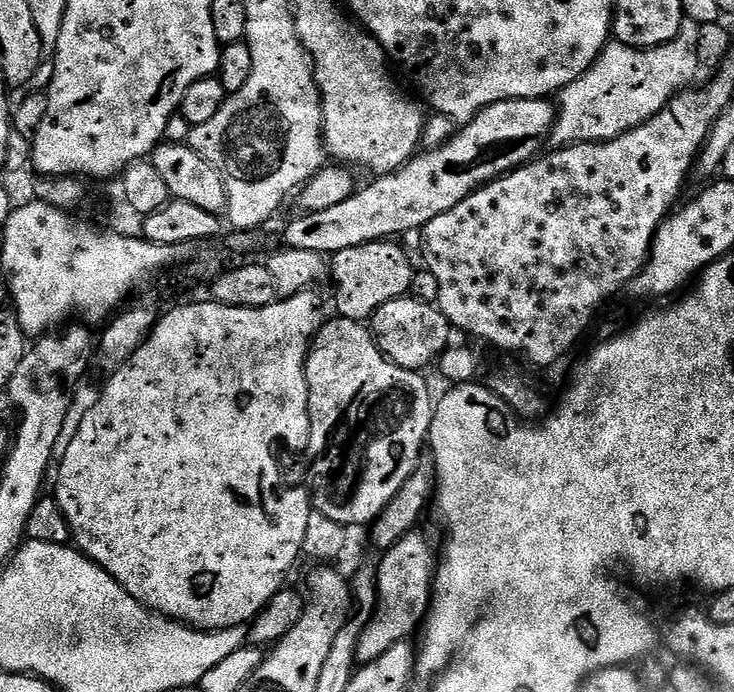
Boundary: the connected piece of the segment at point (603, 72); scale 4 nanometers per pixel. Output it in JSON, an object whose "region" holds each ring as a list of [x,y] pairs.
{"region":[[[685,18],[682,30],[678,30],[678,38],[657,48],[631,48],[615,42],[605,44],[590,70],[558,93],[551,143],[556,146],[597,144],[618,138],[654,118],[693,83],[691,80],[698,73],[696,51],[699,33],[700,25]]]}

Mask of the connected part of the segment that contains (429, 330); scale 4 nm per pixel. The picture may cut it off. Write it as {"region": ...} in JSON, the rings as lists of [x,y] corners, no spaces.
{"region":[[[411,295],[399,296],[394,302],[386,302],[386,306],[378,309],[372,315],[370,331],[376,344],[389,360],[413,370],[424,370],[427,364],[435,365],[450,344],[450,325],[440,313],[439,307]]]}

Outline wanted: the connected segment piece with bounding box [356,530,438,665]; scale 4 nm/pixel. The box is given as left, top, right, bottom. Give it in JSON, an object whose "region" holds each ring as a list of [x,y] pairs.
{"region":[[[417,530],[406,534],[402,542],[383,549],[380,566],[375,571],[376,590],[378,599],[372,621],[360,629],[358,646],[356,647],[357,665],[375,662],[382,658],[390,646],[405,643],[412,631],[419,629],[428,614],[428,607],[432,605],[432,593],[438,567],[438,548]]]}

